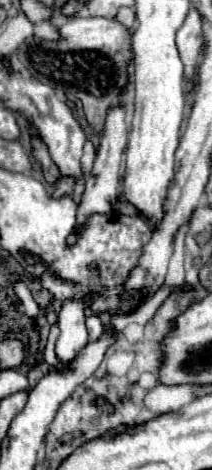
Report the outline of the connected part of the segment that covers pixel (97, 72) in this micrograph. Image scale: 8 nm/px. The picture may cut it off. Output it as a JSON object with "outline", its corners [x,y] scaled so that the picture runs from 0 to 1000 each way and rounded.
{"outline":[[[316,36],[316,45],[278,57],[288,83],[212,87],[146,79],[80,104],[80,126],[118,138],[118,147],[193,177],[363,206],[392,215],[410,257],[486,274],[505,228],[533,223],[571,189],[608,177],[599,138],[618,126],[608,113],[608,66],[552,49],[486,36]]]}

